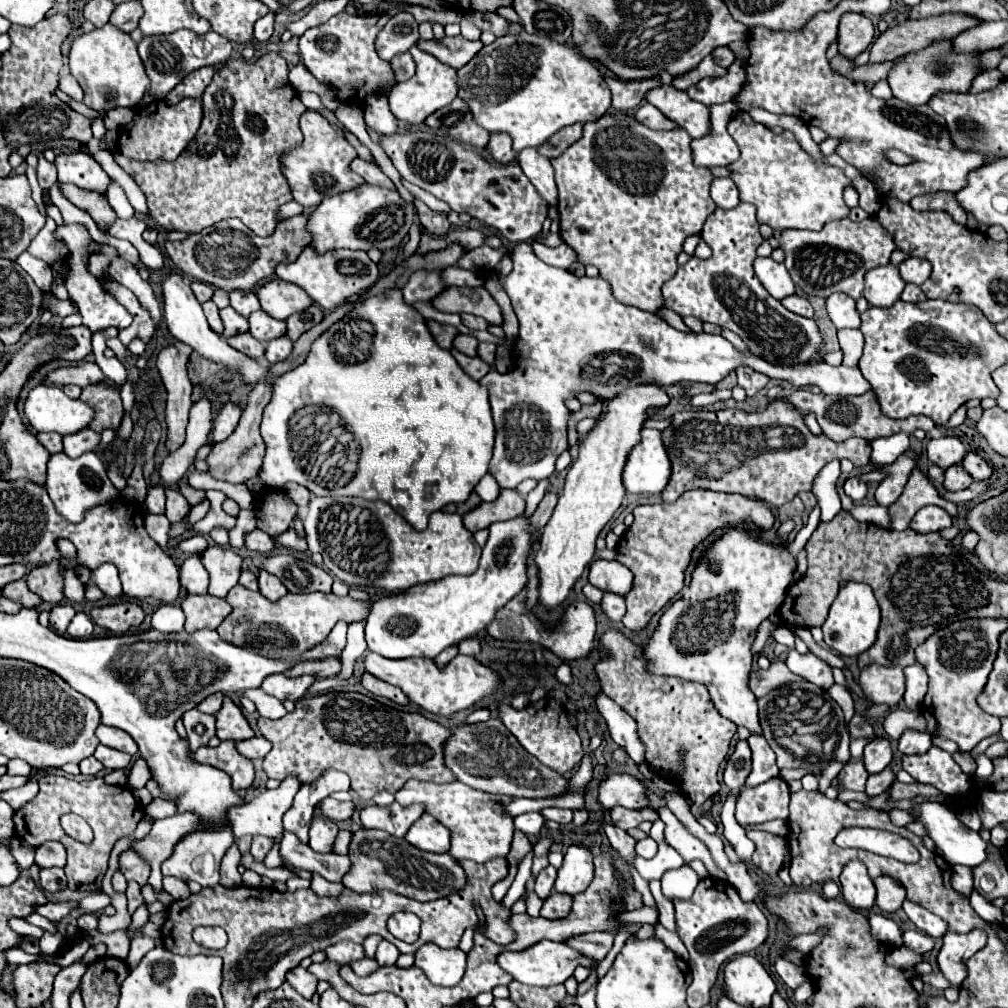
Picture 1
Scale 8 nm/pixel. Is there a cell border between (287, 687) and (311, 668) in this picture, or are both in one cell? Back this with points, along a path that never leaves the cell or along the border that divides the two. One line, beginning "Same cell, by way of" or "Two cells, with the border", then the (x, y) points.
Two cells, with the border (285, 673), (285, 675), (290, 678), (302, 677), (305, 675), (310, 675), (317, 678)

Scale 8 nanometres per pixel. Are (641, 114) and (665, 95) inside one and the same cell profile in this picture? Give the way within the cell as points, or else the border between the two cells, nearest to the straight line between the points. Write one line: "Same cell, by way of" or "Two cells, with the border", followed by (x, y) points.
Two cells, with the border (645, 102), (658, 108), (664, 116), (673, 120), (677, 127)

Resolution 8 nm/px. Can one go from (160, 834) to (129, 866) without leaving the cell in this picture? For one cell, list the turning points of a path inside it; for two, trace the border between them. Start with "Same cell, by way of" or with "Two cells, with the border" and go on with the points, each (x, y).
Two cells, with the border (133, 848), (136, 852), (139, 852), (150, 863), (151, 874), (149, 877), (149, 883)

